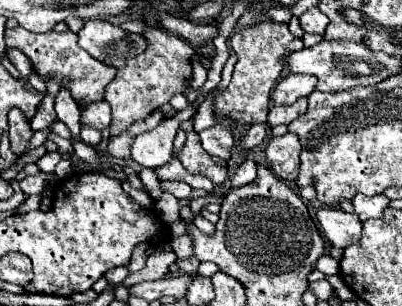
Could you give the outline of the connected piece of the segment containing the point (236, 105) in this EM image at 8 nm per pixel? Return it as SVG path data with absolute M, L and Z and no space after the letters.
M263 21L255 23L255 27L245 27L231 37L233 51L237 55L237 65L233 69L233 79L229 87L215 99L215 115L235 119L235 125L249 125L249 123L265 123L271 89L275 87L281 69L283 69L283 55L291 51L303 49L303 41L293 37L285 23Z

